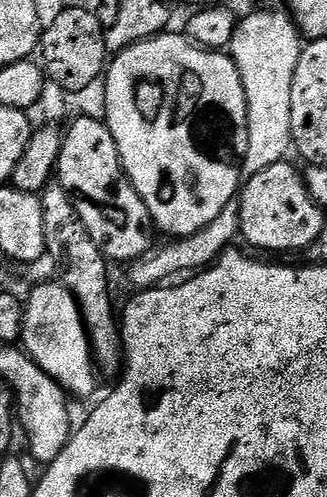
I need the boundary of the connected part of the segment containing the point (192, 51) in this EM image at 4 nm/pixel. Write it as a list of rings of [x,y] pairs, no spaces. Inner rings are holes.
[[[174,31],[160,33],[157,37],[152,37],[146,41],[135,43],[127,47],[122,53],[116,54],[108,62],[107,72],[103,77],[105,85],[105,113],[103,120],[108,125],[111,135],[115,139],[115,147],[119,147],[119,159],[123,163],[125,173],[131,179],[135,191],[147,203],[147,209],[151,211],[154,226],[165,233],[170,233],[170,238],[184,239],[203,231],[208,225],[214,224],[217,217],[229,204],[234,204],[239,190],[243,185],[243,174],[241,165],[245,162],[247,155],[247,99],[243,91],[243,79],[235,67],[232,56],[226,55],[221,51],[203,49],[199,45],[194,45],[188,36],[181,37]]]

